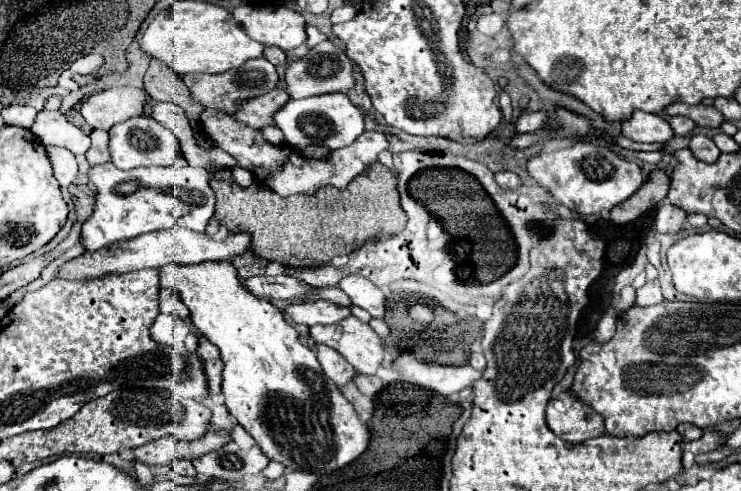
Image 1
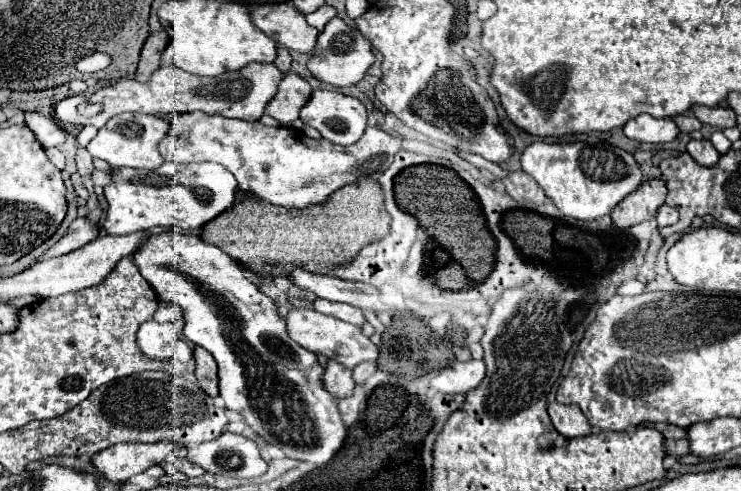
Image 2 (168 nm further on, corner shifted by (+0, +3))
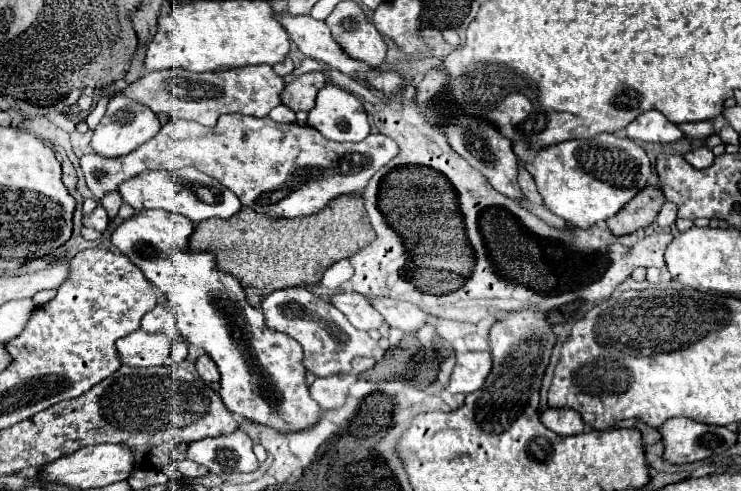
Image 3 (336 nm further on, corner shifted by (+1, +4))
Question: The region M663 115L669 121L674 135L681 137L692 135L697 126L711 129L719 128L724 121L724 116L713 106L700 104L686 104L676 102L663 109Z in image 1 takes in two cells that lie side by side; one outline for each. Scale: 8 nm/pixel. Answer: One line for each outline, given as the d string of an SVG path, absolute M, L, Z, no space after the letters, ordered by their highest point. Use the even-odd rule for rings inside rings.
M676 102L676 104L670 104L665 107L663 115L666 118L678 115L685 116L686 118L691 118L695 125L711 129L719 128L724 121L724 116L719 110L716 110L713 106L704 106L702 103L691 105Z
M678 115L668 117L667 119L673 129L674 135L678 137L692 135L692 131L696 127L695 122L685 116Z

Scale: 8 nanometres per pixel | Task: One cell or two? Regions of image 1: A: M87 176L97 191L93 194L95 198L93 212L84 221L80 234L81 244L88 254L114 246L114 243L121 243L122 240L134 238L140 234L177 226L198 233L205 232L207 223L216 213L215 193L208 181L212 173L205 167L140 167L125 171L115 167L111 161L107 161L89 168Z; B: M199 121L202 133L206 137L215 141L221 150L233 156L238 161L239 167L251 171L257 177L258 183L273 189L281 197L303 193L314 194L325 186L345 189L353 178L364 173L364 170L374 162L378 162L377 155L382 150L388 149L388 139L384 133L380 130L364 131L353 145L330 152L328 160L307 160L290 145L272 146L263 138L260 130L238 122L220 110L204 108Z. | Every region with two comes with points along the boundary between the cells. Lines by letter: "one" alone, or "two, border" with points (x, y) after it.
A: one
B: one

